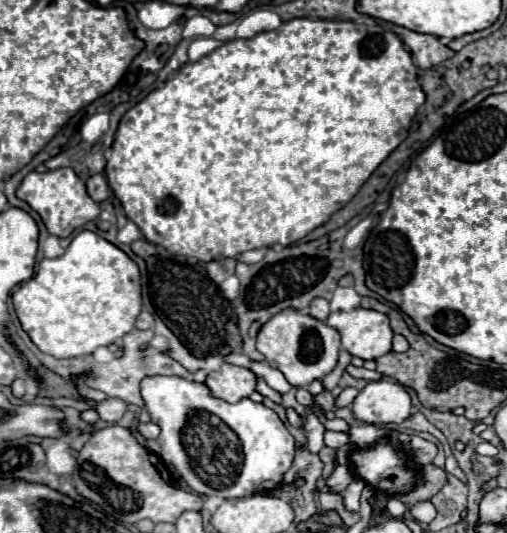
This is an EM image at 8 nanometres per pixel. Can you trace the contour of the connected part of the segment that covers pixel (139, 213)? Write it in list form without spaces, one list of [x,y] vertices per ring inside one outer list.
[[[295,18],[295,20],[289,20],[289,22],[283,22],[277,30],[271,30],[271,32],[259,32],[255,34],[253,38],[249,40],[241,40],[241,38],[235,38],[235,40],[229,40],[225,44],[221,44],[217,50],[213,50],[211,54],[207,54],[205,58],[201,58],[199,62],[189,62],[185,64],[177,74],[175,78],[167,80],[165,84],[161,84],[159,88],[155,88],[149,96],[145,96],[137,106],[133,106],[119,122],[119,130],[115,134],[115,142],[111,146],[111,154],[109,154],[109,160],[107,160],[107,166],[105,166],[105,178],[111,186],[111,190],[115,192],[115,196],[119,198],[127,218],[131,222],[135,222],[139,226],[139,230],[143,232],[143,236],[153,242],[153,244],[159,244],[163,246],[165,250],[169,250],[171,254],[181,254],[181,256],[191,256],[191,258],[197,258],[201,262],[211,262],[211,260],[221,260],[221,258],[235,258],[237,254],[241,252],[247,252],[247,250],[255,250],[255,248],[263,248],[263,246],[273,246],[273,244],[281,244],[281,246],[289,246],[289,244],[295,244],[299,240],[303,240],[311,230],[315,230],[317,226],[325,224],[331,214],[335,214],[337,210],[341,210],[357,192],[359,188],[365,184],[365,180],[373,174],[373,170],[407,138],[407,130],[409,130],[409,124],[417,112],[417,108],[425,102],[425,92],[421,90],[419,82],[417,82],[417,68],[411,60],[411,54],[403,48],[403,42],[399,40],[397,34],[393,32],[387,32],[383,26],[379,24],[357,24],[357,22],[349,22],[349,20],[309,20],[309,18]]]

